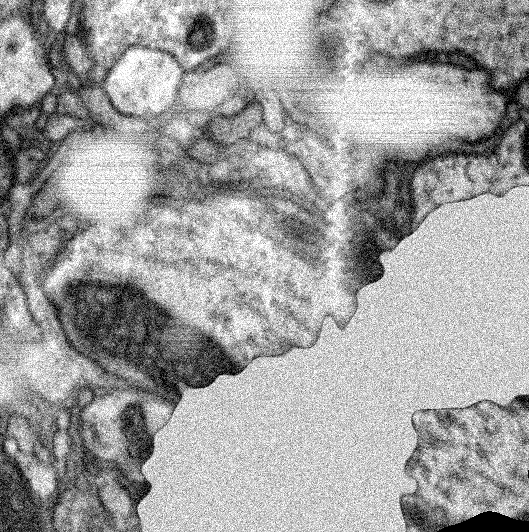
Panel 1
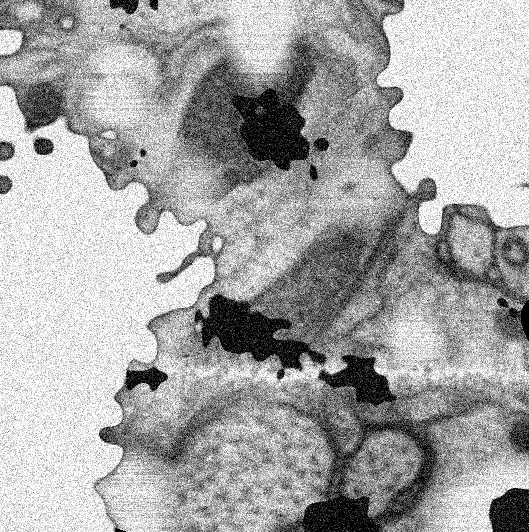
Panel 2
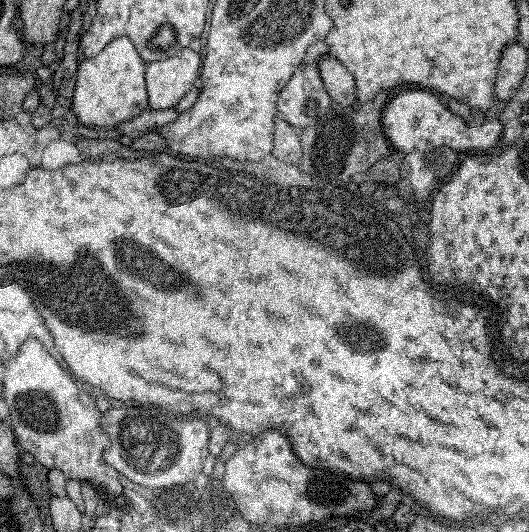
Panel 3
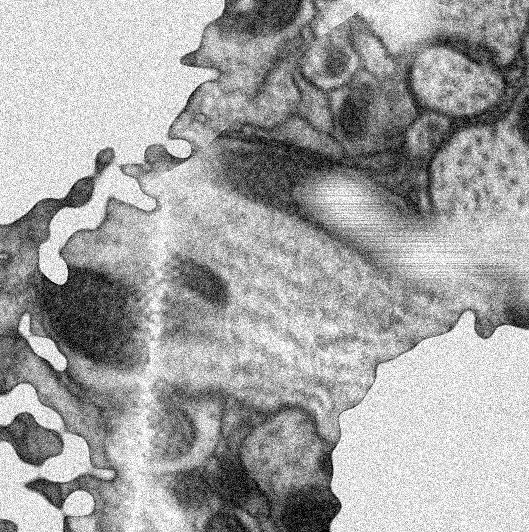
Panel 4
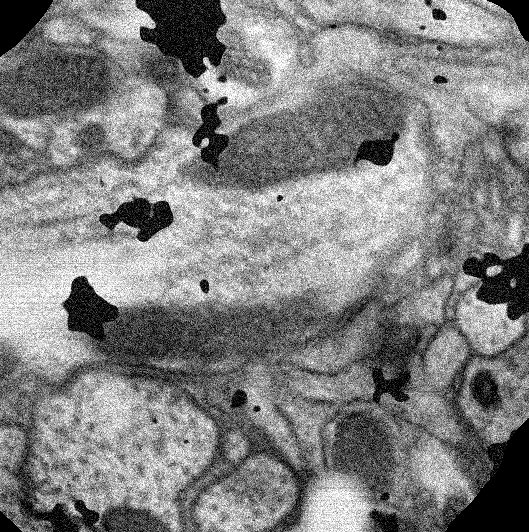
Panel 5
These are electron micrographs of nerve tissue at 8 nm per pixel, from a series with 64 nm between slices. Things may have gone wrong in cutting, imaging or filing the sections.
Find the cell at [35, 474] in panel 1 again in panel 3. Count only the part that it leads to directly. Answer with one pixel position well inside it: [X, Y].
[67, 519]

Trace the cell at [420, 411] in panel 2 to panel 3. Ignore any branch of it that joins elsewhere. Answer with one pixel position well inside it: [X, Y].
[338, 80]

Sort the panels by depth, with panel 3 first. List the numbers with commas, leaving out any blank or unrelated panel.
3, 4, 2, 5, 1

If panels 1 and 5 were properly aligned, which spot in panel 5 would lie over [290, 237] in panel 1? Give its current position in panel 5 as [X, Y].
[278, 314]

